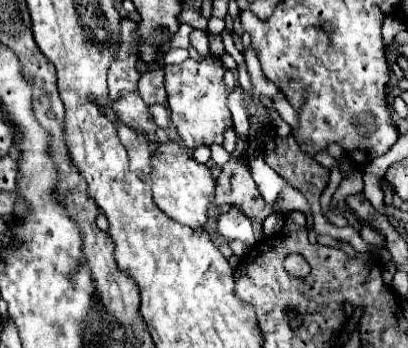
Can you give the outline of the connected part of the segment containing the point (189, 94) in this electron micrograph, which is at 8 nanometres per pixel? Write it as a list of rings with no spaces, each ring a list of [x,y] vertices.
[[[206,54],[200,60],[184,60],[182,64],[166,66],[164,86],[168,92],[168,108],[170,120],[174,122],[178,134],[182,136],[184,144],[190,148],[202,144],[222,144],[222,136],[226,130],[234,126],[232,114],[226,106],[228,102],[228,88],[224,84],[224,66],[220,56]]]

